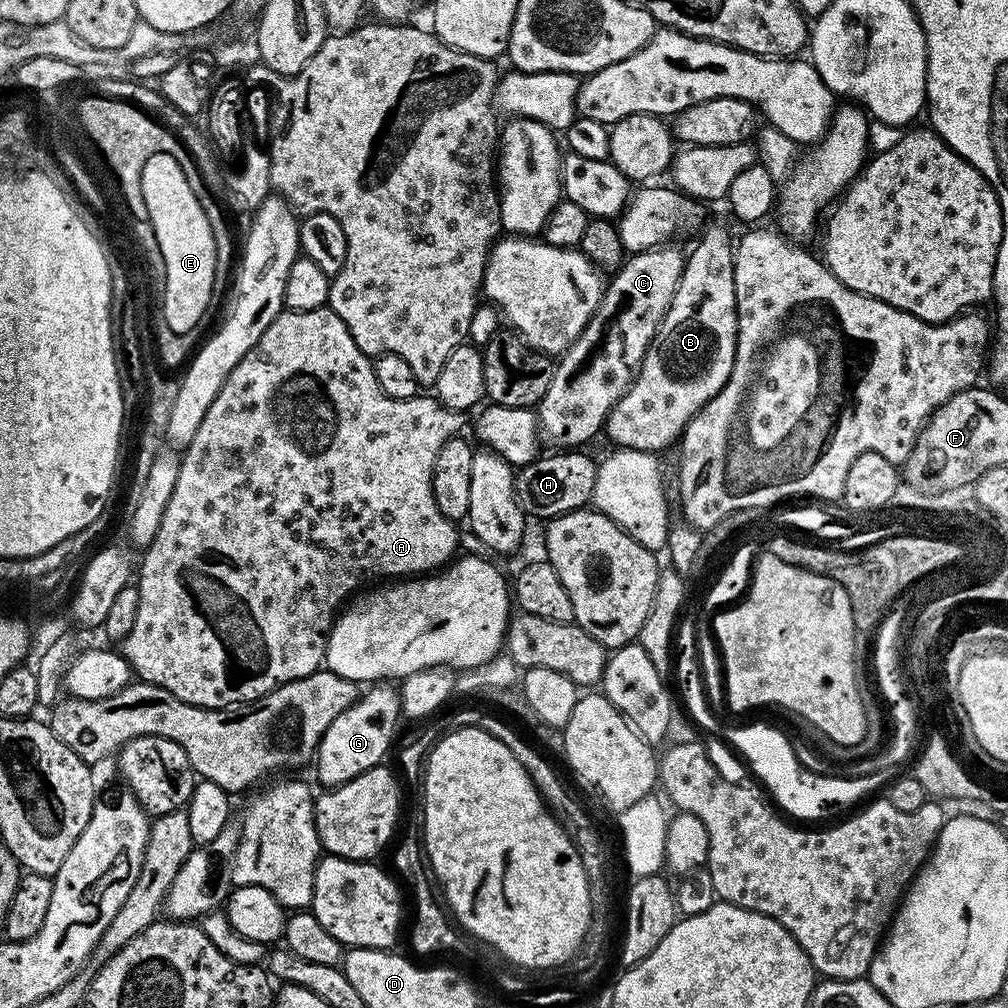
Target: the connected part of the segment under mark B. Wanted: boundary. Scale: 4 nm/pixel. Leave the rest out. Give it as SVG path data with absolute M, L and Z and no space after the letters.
M712 224L700 236L700 241L693 248L692 253L687 253L684 269L682 270L681 280L678 282L677 293L674 294L674 300L670 303L670 308L666 310L665 316L656 328L649 348L646 350L644 363L635 374L635 379L629 385L625 394L608 415L606 423L606 434L613 440L617 449L629 448L630 450L642 450L653 454L663 453L663 448L668 448L677 443L680 437L684 435L684 427L693 420L701 410L713 400L714 397L723 390L726 382L730 378L730 370L734 370L734 362L736 361L736 343L738 342L738 318L736 317L736 291L734 290L734 242L732 238L728 238L728 232L720 224Z

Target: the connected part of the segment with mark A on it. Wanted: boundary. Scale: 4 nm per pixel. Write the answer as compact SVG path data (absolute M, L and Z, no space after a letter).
M325 306L314 310L306 310L305 312L291 310L280 312L278 318L274 318L274 322L270 322L270 326L266 326L262 338L258 338L258 342L254 342L254 346L242 358L242 362L238 362L238 366L234 366L234 370L230 370L222 390L218 390L218 398L214 398L214 402L210 402L210 410L206 410L206 418L202 418L202 426L198 426L198 434L194 434L194 438L188 443L188 447L183 449L178 482L170 494L166 514L162 514L162 522L158 526L156 537L154 537L151 544L147 545L145 552L148 553L145 554L140 568L138 564L138 587L140 590L138 618L134 618L134 626L130 626L130 634L126 634L126 638L122 642L122 655L127 660L128 665L132 667L133 673L143 683L162 686L162 690L170 690L170 694L174 694L174 698L182 698L182 702L190 702L196 708L231 708L238 704L248 704L252 700L257 700L259 696L274 691L286 682L294 682L298 678L306 678L310 674L321 671L324 664L324 651L328 645L329 630L336 623L336 617L345 601L353 594L359 593L365 587L363 584L367 580L380 580L383 576L392 576L388 578L412 578L417 574L432 574L443 569L457 555L457 525L445 518L438 510L438 506L434 502L432 475L434 474L434 458L438 458L438 450L442 450L442 446L446 446L446 442L461 431L460 427L463 426L464 419L465 417L461 413L455 412L452 408L447 408L432 394L428 394L428 396L417 394L408 400L389 398L380 388L373 361L365 352L358 350L358 342L354 342L346 322L342 322L342 318L338 318L338 314L334 314L331 308Z

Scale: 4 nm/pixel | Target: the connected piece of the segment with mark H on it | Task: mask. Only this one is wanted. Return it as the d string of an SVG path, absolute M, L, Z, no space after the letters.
M562 450L560 454L537 457L515 473L516 498L529 517L555 519L562 513L574 512L591 503L598 464L582 450Z

